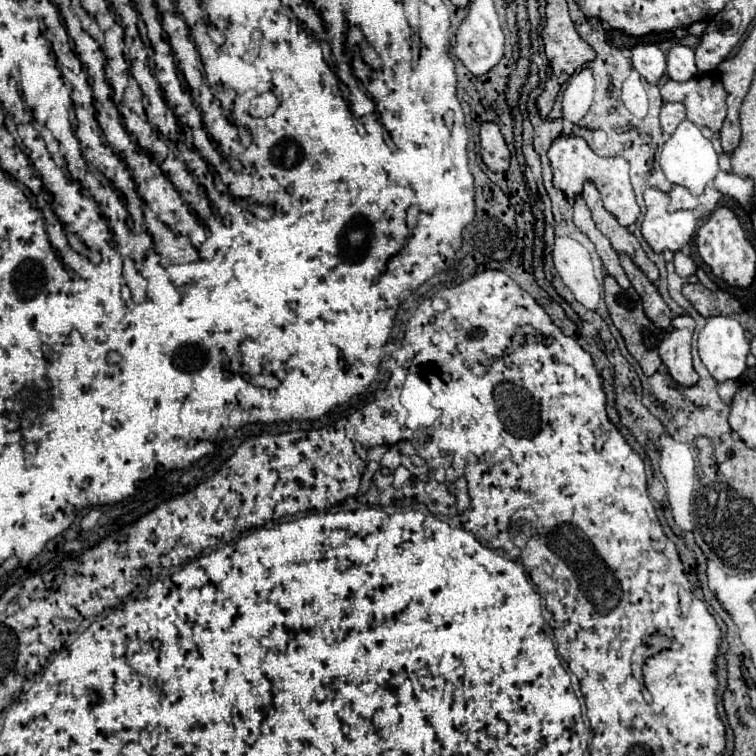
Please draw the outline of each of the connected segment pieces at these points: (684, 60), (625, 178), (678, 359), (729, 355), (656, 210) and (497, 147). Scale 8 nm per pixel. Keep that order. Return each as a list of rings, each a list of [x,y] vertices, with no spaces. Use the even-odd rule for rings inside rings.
[[[673,46],[667,54],[667,76],[677,82],[685,82],[697,76],[695,52],[689,46]]]
[[[573,134],[555,138],[547,156],[549,156],[551,166],[553,166],[553,184],[555,184],[555,188],[567,192],[567,198],[579,196],[583,190],[583,182],[591,180],[599,188],[605,208],[619,220],[619,224],[631,226],[639,218],[641,210],[639,210],[639,204],[635,200],[635,192],[631,188],[631,182],[629,182],[629,164],[625,158],[621,158],[621,156],[607,156],[607,158],[597,156],[589,148],[585,138],[573,136]]]
[[[687,314],[677,316],[673,320],[673,330],[667,332],[667,336],[659,346],[659,356],[663,364],[681,386],[693,386],[699,380],[691,362],[693,330],[695,330],[695,320],[691,316]]]
[[[731,316],[707,318],[707,324],[697,338],[697,346],[699,346],[699,356],[701,356],[703,364],[707,366],[707,370],[711,372],[711,376],[717,382],[737,380],[743,374],[743,370],[747,368],[745,362],[747,362],[747,354],[749,354],[749,340],[745,336],[743,326]]]
[[[647,188],[645,204],[647,204],[647,214],[641,232],[655,252],[663,250],[677,252],[693,238],[693,232],[697,228],[695,214],[689,210],[679,210],[671,214],[667,210],[669,194],[657,188]]]
[[[483,122],[479,138],[481,138],[481,158],[485,166],[491,172],[507,172],[511,162],[511,152],[499,128],[493,122]]]

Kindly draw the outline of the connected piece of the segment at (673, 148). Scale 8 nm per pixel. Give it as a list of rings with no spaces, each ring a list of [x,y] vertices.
[[[683,120],[675,134],[671,134],[671,138],[663,144],[663,150],[661,150],[661,170],[665,172],[667,180],[671,184],[679,184],[679,186],[685,186],[691,194],[701,194],[703,188],[717,176],[719,172],[719,164],[717,164],[717,152],[711,144],[711,140],[707,140],[701,130],[689,122],[689,120]]]

